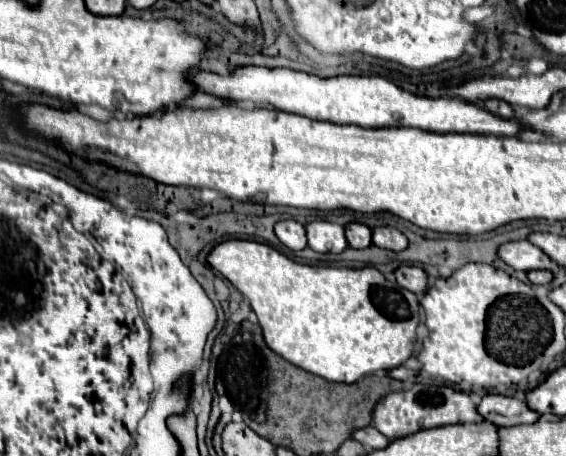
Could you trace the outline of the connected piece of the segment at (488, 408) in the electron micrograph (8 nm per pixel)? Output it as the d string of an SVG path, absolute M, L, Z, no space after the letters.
M485 395L477 407L477 411L497 427L513 427L521 423L537 421L537 413L531 411L523 401L503 395Z

